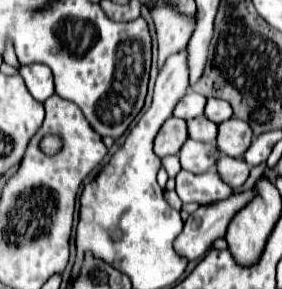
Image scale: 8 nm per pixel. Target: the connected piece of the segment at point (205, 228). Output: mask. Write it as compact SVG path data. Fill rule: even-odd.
M251 188L245 192L233 194L227 200L199 206L187 218L183 232L175 240L175 250L179 250L179 254L183 254L189 260L203 258L207 250L211 250L217 238L225 238L227 226L231 224L233 216L239 210L243 210L255 196L257 196L257 190Z

